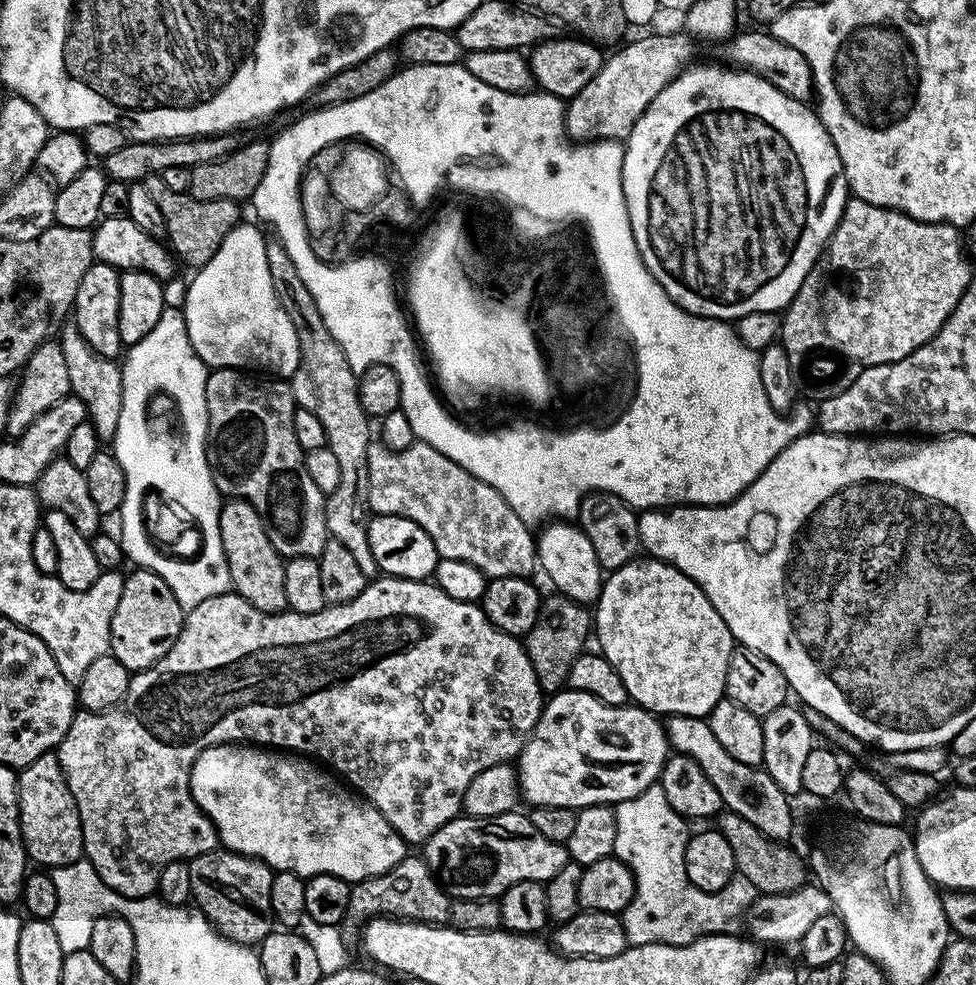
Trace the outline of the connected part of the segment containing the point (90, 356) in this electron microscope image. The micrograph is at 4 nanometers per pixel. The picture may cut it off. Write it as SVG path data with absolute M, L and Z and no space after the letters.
M68 326L68 329L58 336L58 343L70 372L71 395L76 396L84 404L87 423L94 426L101 441L111 441L116 435L118 418L122 414L121 365L116 360L108 360L96 353L74 326Z

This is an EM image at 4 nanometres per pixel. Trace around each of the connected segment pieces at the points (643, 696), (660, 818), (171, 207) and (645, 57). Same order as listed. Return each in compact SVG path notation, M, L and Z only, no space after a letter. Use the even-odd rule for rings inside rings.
M640 558L631 560L626 566L611 569L606 579L601 583L600 596L594 602L594 640L600 643L599 655L605 656L618 670L618 678L622 678L622 686L626 686L629 701L653 714L669 718L671 716L696 716L706 718L714 710L719 700L725 699L726 670L730 666L730 658L734 651L734 641L726 622L722 622L722 614L714 610L710 598L693 582L689 576L682 574L673 564L666 564L655 558Z
M657 782L642 790L634 798L624 800L615 805L616 821L618 822L618 834L614 838L614 855L623 862L634 874L636 889L630 906L622 913L624 929L629 945L634 944L689 944L703 936L718 936L732 934L741 927L742 917L746 909L757 898L756 887L750 878L737 875L734 886L724 892L701 892L698 886L694 886L686 874L686 846L690 835L689 821L679 816L666 802L666 790Z
M151 176L143 181L146 190L150 190L150 198L162 210L162 218L166 218L166 240L177 261L181 265L189 264L192 270L201 268L222 246L224 239L230 234L233 226L241 223L241 205L234 200L199 200L186 192L170 190L166 182L159 176Z
M640 36L625 48L619 48L605 59L602 70L578 90L574 104L580 116L570 114L565 117L565 127L571 135L572 132L576 135L577 141L627 141L650 102L654 102L654 98L658 98L664 87L682 71L682 64L676 61L676 52L682 51L684 44L676 36Z

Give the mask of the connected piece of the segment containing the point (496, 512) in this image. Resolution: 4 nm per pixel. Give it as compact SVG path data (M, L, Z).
M379 442L369 443L368 507L381 516L405 516L410 518L410 522L418 522L418 526L430 534L439 559L470 562L470 566L482 570L488 580L515 576L528 578L533 575L532 571L537 571L537 537L533 529L522 518L518 518L514 510L510 510L494 486L474 478L465 468L458 466L458 462L446 458L446 454L435 443L417 442L401 452L391 452Z

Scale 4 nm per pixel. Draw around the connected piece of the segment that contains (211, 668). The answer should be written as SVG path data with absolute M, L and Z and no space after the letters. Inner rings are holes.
M381 575L368 583L362 594L358 594L358 598L345 604L327 605L314 614L298 614L291 610L263 612L250 606L246 598L229 590L220 596L206 598L206 602L198 602L198 606L187 609L184 625L174 646L170 646L168 653L154 662L154 666L142 669L129 679L126 694L113 708L108 708L105 712L77 711L76 717L70 722L70 730L66 730L62 738L58 755L64 777L70 786L70 794L74 794L74 802L78 806L84 856L94 866L98 878L102 878L102 882L110 886L110 890L130 900L138 900L141 896L151 896L156 892L158 878L170 862L187 862L198 854L206 854L218 847L216 827L198 806L198 802L194 802L190 790L190 774L194 762L198 754L202 754L202 750L210 746L251 742L256 746L287 750L292 754L315 758L337 777L347 781L368 803L373 804L382 818L386 818L386 822L390 822L393 830L401 836L405 845L420 846L432 837L434 830L446 826L446 822L461 815L466 790L470 782L474 782L474 778L482 774L482 770L495 764L515 761L519 757L524 743L536 729L545 703L545 693L540 691L534 666L523 643L517 637L495 628L490 618L486 618L479 603L471 604L450 598L450 594L443 592L434 582Z

